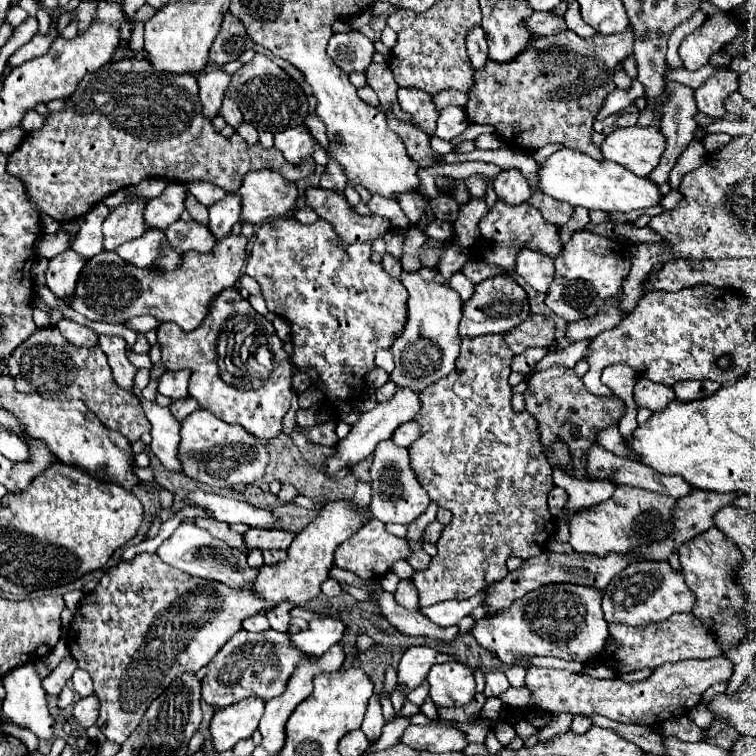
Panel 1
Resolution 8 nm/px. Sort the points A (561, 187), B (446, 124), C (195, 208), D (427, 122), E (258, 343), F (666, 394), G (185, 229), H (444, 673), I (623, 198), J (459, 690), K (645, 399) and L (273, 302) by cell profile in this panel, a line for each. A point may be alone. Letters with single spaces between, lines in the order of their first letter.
A I
B
C
D
E
F K
G
H J
L

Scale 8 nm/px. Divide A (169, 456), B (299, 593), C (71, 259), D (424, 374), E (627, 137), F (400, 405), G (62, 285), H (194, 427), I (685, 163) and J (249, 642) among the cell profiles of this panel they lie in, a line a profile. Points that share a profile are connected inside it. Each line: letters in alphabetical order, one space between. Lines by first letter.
A
B
C G
D
E
F
H
I
J

